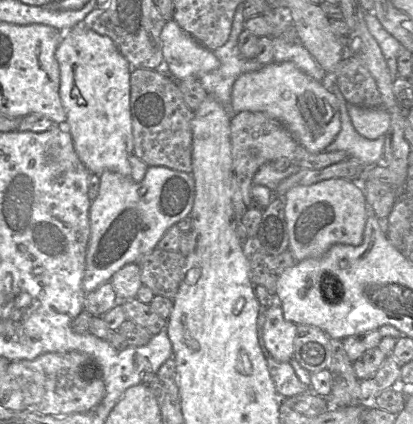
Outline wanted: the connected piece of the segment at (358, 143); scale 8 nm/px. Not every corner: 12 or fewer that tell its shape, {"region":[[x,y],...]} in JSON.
{"region":[[337,84],[341,129],[322,152],[343,150],[361,164],[384,156],[384,136],[368,139],[353,126]]}

